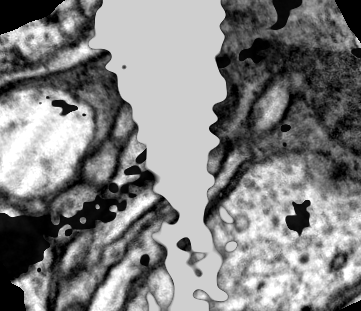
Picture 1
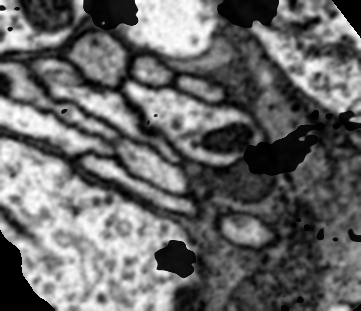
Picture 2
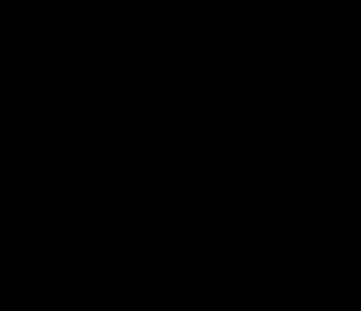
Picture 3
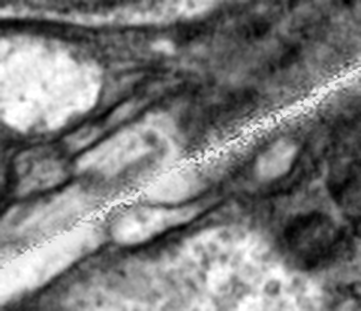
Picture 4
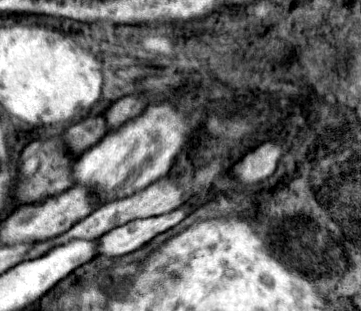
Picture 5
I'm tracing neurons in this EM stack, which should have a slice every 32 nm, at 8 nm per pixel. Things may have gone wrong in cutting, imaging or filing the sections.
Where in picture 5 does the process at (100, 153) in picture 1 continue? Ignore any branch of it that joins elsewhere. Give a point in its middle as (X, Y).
(78, 138)

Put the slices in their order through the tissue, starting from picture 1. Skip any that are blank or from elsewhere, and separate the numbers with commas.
1, 2, 4, 5

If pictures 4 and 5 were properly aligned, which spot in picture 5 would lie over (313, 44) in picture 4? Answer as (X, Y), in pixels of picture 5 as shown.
(313, 45)

